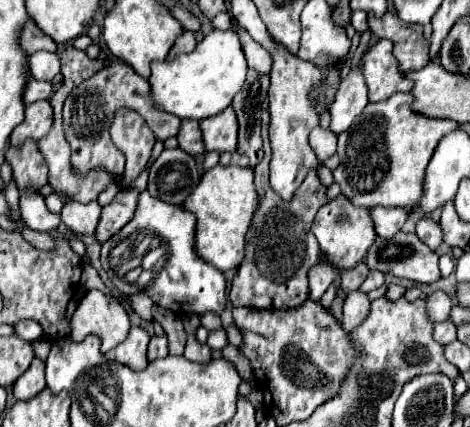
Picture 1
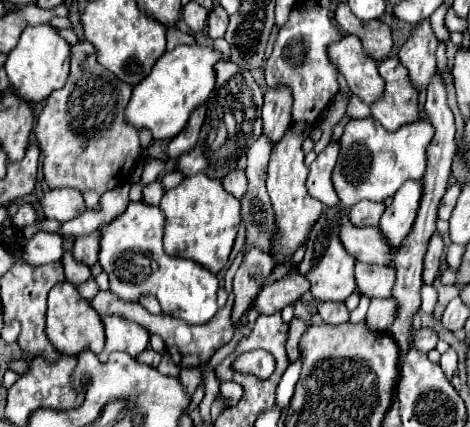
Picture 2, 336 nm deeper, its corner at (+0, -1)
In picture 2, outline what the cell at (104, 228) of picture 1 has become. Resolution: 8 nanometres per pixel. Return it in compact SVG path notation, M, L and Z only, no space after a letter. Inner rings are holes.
M100 230L86 236L78 236L72 248L74 258L86 266L92 266L98 262L98 252L100 252Z

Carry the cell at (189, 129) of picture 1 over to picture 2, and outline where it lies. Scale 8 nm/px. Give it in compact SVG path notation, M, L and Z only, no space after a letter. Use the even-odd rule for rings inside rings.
M204 106L196 108L196 112L192 112L192 116L188 120L188 126L184 128L184 132L180 132L178 136L172 138L172 142L168 146L168 152L166 152L170 158L178 158L184 152L190 152L194 148L194 144L198 140L198 134L200 134L200 126L204 122L204 112L206 112Z

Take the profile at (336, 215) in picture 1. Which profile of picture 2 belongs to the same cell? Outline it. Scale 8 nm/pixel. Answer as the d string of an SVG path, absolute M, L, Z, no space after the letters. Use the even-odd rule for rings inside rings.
M342 206L324 208L324 216L320 216L320 220L316 220L316 224L308 236L306 256L300 262L300 274L306 276L308 282L312 284L310 292L316 300L342 302L356 290L356 280L354 280L356 258L348 256L346 248L340 244L340 210L342 210Z

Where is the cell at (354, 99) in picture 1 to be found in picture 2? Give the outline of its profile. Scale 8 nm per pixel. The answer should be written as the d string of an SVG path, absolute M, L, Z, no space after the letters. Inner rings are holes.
M334 140L330 142L320 154L318 158L312 162L310 166L310 176L308 176L308 192L320 200L324 206L336 206L338 204L338 196L336 190L332 188L332 170L338 158L338 150L340 150L340 142Z

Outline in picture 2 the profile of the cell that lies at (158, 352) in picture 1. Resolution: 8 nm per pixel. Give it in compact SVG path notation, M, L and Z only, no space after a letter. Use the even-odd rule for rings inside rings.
M146 348L144 352L140 352L140 354L136 356L136 360L142 362L142 364L148 364L148 366L158 366L158 362L160 362L160 354L154 352L154 350L150 350L150 348Z

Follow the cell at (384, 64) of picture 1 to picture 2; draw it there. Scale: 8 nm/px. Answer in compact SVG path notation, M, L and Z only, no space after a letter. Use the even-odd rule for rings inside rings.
M346 34L342 40L330 44L328 54L344 74L354 96L366 104L374 104L382 96L384 80L378 74L378 64L370 56L364 56L364 48L360 48L356 36Z

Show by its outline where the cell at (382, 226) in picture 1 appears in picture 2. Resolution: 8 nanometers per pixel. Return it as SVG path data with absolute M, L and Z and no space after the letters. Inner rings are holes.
M364 200L364 202L358 202L356 206L352 206L348 216L350 216L354 226L378 226L380 216L384 214L384 210L386 210L384 204Z

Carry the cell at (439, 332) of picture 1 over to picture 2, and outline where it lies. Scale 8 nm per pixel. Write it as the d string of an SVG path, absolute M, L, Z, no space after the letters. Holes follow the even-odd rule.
M420 328L414 336L414 346L420 352L430 352L438 344L438 334L432 328Z

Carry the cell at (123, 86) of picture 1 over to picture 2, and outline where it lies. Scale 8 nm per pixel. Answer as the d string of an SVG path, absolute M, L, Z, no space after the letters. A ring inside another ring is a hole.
M82 40L72 46L68 80L64 88L52 92L34 128L44 156L42 170L48 188L76 188L84 194L86 208L94 210L106 190L128 180L136 160L148 156L148 148L136 142L136 128L126 120L130 94L132 86L104 70L90 42Z

